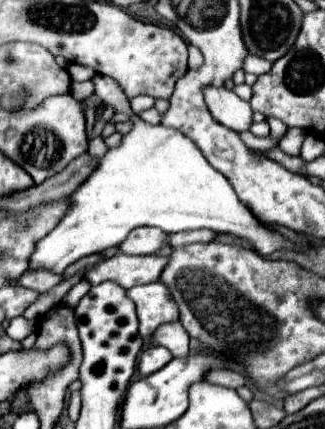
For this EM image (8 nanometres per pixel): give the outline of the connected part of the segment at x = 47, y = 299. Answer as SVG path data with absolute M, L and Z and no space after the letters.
M86 267L83 270L77 272L72 278L68 278L68 280L64 280L62 284L58 284L52 292L48 292L48 294L42 294L42 296L38 296L38 300L22 314L26 320L38 320L38 318L42 318L52 306L56 306L56 304L60 304L60 300L62 300L62 296L72 288L75 284L77 284L84 275L84 272L88 269Z

